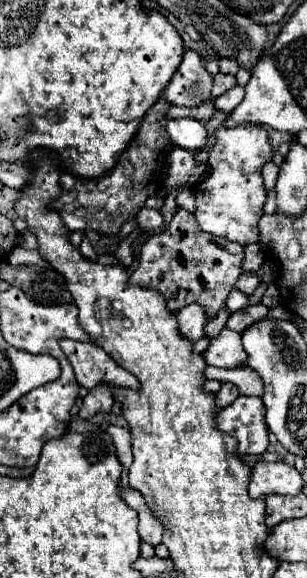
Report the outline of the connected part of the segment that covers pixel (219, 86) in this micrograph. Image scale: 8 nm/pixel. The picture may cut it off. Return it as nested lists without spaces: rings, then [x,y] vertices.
[[[217,73],[217,75],[213,75],[213,91],[211,91],[211,93],[213,93],[215,97],[219,97],[219,95],[223,95],[227,89],[231,89],[235,83],[237,83],[235,75]]]

